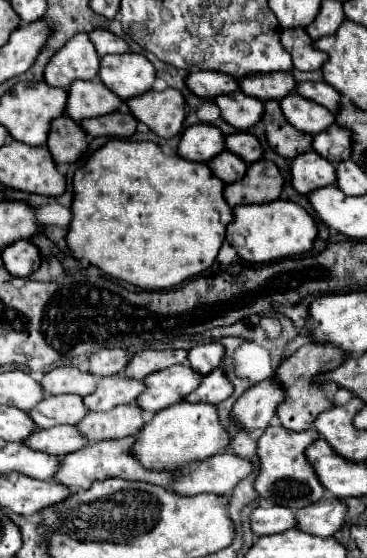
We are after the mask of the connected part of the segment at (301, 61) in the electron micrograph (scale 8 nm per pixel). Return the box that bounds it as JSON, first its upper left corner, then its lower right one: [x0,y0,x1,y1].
[280,29,328,71]

